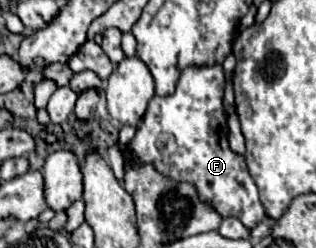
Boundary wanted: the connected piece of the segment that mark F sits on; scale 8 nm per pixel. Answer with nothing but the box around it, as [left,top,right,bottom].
[126,64,268,230]

